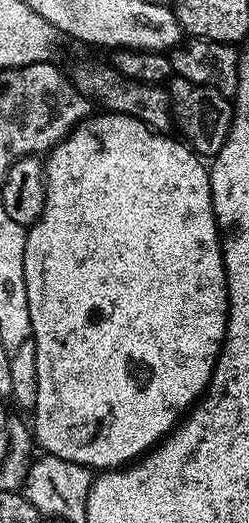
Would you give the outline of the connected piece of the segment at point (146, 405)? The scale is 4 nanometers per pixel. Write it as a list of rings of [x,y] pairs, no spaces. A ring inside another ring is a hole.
[[[103,111],[101,115],[87,116],[45,157],[46,205],[38,221],[29,225],[26,234],[24,286],[28,294],[32,339],[36,342],[38,389],[36,406],[32,409],[32,433],[37,447],[42,447],[45,455],[64,458],[91,470],[117,470],[137,461],[169,436],[187,415],[191,405],[206,391],[222,352],[222,343],[226,340],[230,299],[226,289],[226,267],[222,261],[218,219],[214,216],[210,193],[210,174],[203,157],[189,143],[181,139],[173,140],[170,134],[155,132],[136,118],[108,111]]]

